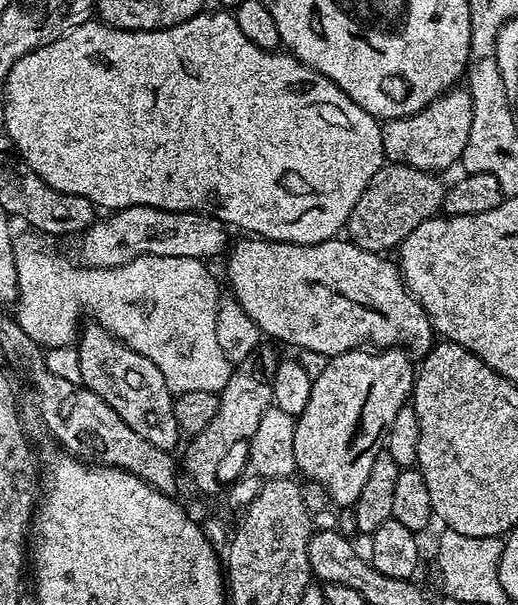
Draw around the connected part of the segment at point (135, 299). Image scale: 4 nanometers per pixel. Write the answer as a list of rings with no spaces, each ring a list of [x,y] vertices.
[[[32,241],[16,245],[16,270],[18,277],[24,277],[24,297],[56,297],[56,348],[72,345],[77,340],[80,316],[89,313],[95,324],[138,351],[138,355],[146,355],[146,359],[162,371],[162,379],[166,379],[168,389],[205,389],[219,394],[226,387],[233,366],[226,355],[222,355],[222,347],[218,347],[218,334],[214,331],[218,292],[216,281],[204,261],[181,257],[139,257],[113,269],[86,269],[65,257],[59,257]]]

